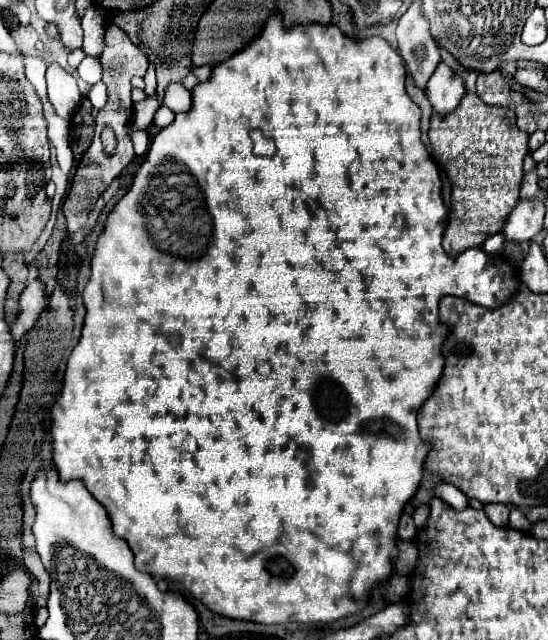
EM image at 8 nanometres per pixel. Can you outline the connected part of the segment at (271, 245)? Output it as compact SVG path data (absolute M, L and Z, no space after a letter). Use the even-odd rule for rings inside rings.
M272 20L272 24L264 26L264 32L260 34L260 40L256 44L248 44L238 56L232 56L232 60L226 60L224 64L216 64L212 70L210 82L198 84L192 90L192 110L188 114L176 114L176 120L162 128L162 132L152 140L150 150L146 158L142 160L136 178L128 190L128 194L118 202L118 206L110 212L106 228L102 236L98 238L96 252L92 258L92 276L84 290L84 304L86 304L86 320L82 328L82 338L78 346L72 350L68 358L68 368L64 376L64 390L58 398L58 402L52 406L52 446L54 446L54 464L58 478L62 482L68 480L80 480L88 488L88 492L108 510L108 516L112 518L114 534L124 538L134 556L136 556L136 568L142 572L148 572L152 576L168 576L184 582L184 586L202 600L208 610L212 610L218 616L226 616L232 620L248 620L258 624L286 624L290 621L304 624L316 624L316 622L336 622L340 618L352 616L358 610L362 610L368 604L370 590L386 582L392 576L392 560L398 554L396 540L398 540L398 520L404 510L404 506L412 500L416 494L420 480L422 480L422 468L424 460L428 456L430 444L422 440L418 432L416 422L416 410L422 408L422 404L432 396L436 390L436 384L442 376L444 368L444 356L442 356L442 344L448 336L448 326L438 318L438 302L446 294L462 296L474 304L500 308L502 304L510 302L516 290L520 288L520 278L516 270L498 256L488 256L482 248L468 248L458 258L450 258L442 248L442 234L444 234L444 216L448 214L448 208L442 200L442 180L438 172L438 164L432 160L428 150L424 148L420 140L420 108L410 100L406 94L404 82L406 82L406 68L404 60L398 56L396 50L388 46L382 38L370 38L360 40L356 44L354 40L348 40L336 26L322 26L312 24L312 28L292 28L292 32L284 32L280 20ZM250 130L262 130L264 138L270 138L276 142L276 156L272 158L258 158L252 154L250 144Z

